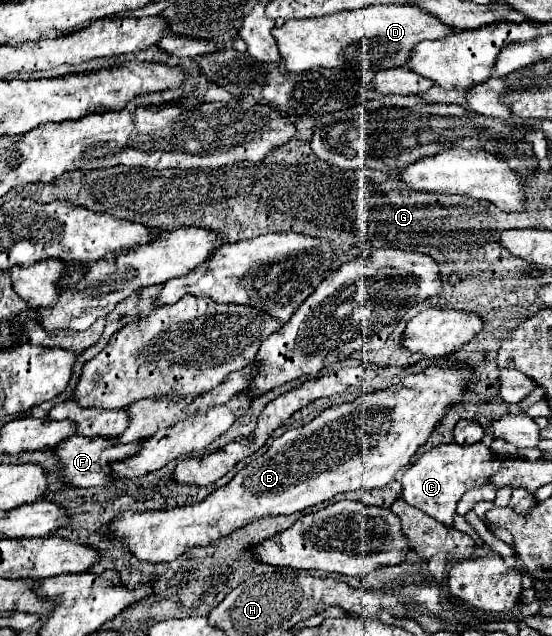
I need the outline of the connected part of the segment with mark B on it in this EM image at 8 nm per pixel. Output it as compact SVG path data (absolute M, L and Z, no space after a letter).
M452 355L452 361L446 367L430 365L418 375L408 375L404 383L398 383L394 387L376 393L366 393L350 403L332 405L330 409L314 417L308 425L290 429L280 437L276 437L264 453L256 455L244 469L240 469L232 477L228 485L216 489L204 501L188 507L170 509L170 511L142 511L142 513L126 511L112 521L110 529L116 537L122 537L128 543L130 551L142 561L152 561L152 563L174 561L188 547L214 543L216 539L246 525L254 517L290 515L306 507L318 505L322 501L328 501L334 495L344 491L384 487L394 479L398 469L410 463L418 447L426 443L426 439L432 435L432 431L444 419L444 415L464 399L464 395L468 393L468 381L472 377L474 377L474 365L456 359Z

